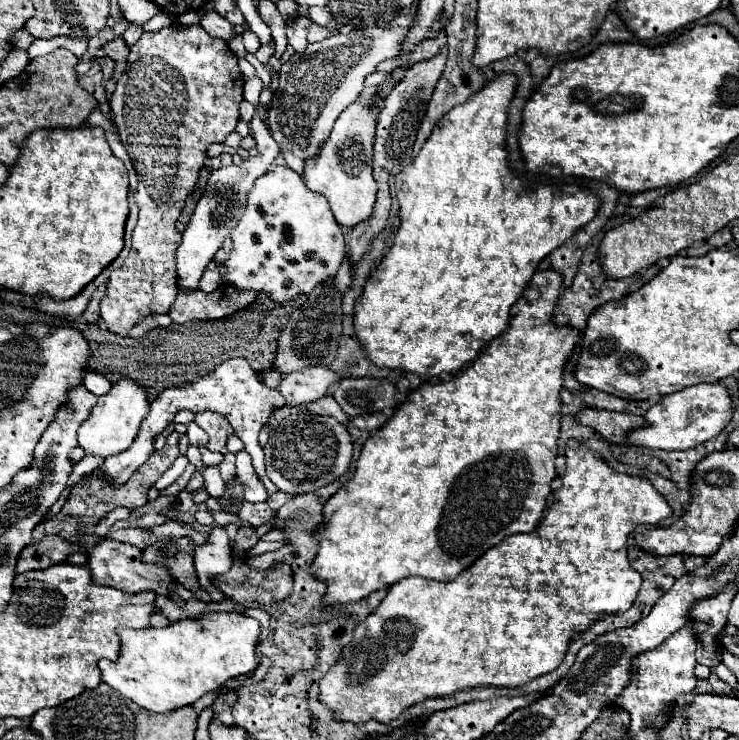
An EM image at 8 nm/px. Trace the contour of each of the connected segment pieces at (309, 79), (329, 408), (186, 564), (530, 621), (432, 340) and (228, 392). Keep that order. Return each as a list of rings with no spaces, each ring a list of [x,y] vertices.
[[[417,3],[403,7],[403,11],[399,11],[391,21],[387,21],[387,25],[381,23],[381,25],[365,25],[365,27],[353,27],[349,31],[339,31],[337,35],[333,35],[325,41],[307,45],[305,53],[295,53],[287,63],[283,63],[281,75],[279,75],[279,87],[273,93],[273,105],[269,109],[269,131],[271,131],[273,139],[277,141],[277,145],[281,147],[281,153],[283,153],[289,169],[293,169],[295,173],[299,173],[303,177],[305,161],[317,157],[317,153],[319,153],[321,145],[327,141],[337,117],[365,89],[365,85],[363,85],[365,77],[369,73],[375,73],[375,69],[381,61],[393,59],[395,55],[399,55],[401,43],[403,43],[405,35],[409,33],[409,27],[415,21],[415,13],[417,13]]]
[[[325,395],[325,397],[321,397],[321,399],[313,401],[313,403],[303,405],[303,409],[305,409],[307,413],[315,413],[315,415],[331,415],[331,417],[335,417],[339,423],[347,423],[347,421],[349,421],[349,417],[341,411],[341,407],[339,407],[339,405],[333,401],[333,397],[329,397],[329,395]]]
[[[179,537],[179,539],[163,539],[143,551],[143,559],[147,563],[159,563],[167,569],[171,569],[171,575],[177,583],[181,583],[185,589],[193,591],[199,599],[205,603],[211,601],[211,597],[201,587],[195,565],[193,565],[193,551],[195,543],[191,537]]]
[[[571,439],[567,443],[565,449],[565,457],[567,457],[567,469],[561,475],[563,485],[555,491],[555,499],[553,505],[547,509],[547,515],[543,519],[541,525],[535,527],[535,531],[531,533],[517,533],[511,535],[507,539],[503,539],[503,543],[491,547],[491,551],[487,551],[481,559],[477,559],[477,563],[473,563],[471,567],[467,567],[467,571],[461,571],[453,581],[429,581],[423,577],[407,577],[401,579],[399,583],[389,587],[387,597],[379,603],[379,607],[363,621],[355,627],[353,633],[353,641],[343,649],[337,665],[323,677],[321,683],[321,693],[319,699],[321,703],[329,705],[329,709],[333,711],[337,721],[351,721],[351,723],[365,723],[365,721],[381,721],[381,723],[389,723],[393,719],[397,719],[407,707],[425,701],[429,697],[437,697],[437,695],[449,695],[461,689],[471,689],[471,687],[479,687],[479,685],[497,685],[497,687],[519,687],[529,683],[531,679],[551,673],[553,669],[557,669],[567,653],[567,647],[573,639],[575,633],[585,631],[591,623],[603,619],[605,615],[611,613],[619,613],[619,611],[627,611],[631,609],[637,591],[641,587],[641,575],[631,567],[629,557],[627,557],[627,537],[629,533],[643,523],[659,523],[667,517],[673,515],[669,503],[665,501],[665,497],[651,485],[651,481],[647,477],[631,477],[631,475],[623,475],[613,471],[593,449],[589,449],[585,443],[579,443],[575,439]]]
[[[503,73],[503,75],[495,75],[481,91],[477,91],[475,95],[471,95],[465,103],[455,105],[451,111],[447,111],[443,115],[443,119],[437,121],[437,125],[433,127],[429,139],[425,141],[425,145],[421,147],[421,151],[417,153],[417,157],[397,175],[395,179],[395,189],[397,189],[397,199],[399,199],[399,219],[401,225],[397,229],[395,241],[391,245],[391,249],[387,251],[387,255],[383,257],[381,265],[371,273],[369,281],[365,283],[365,291],[359,297],[357,305],[355,305],[355,333],[359,337],[359,341],[363,343],[367,355],[371,357],[371,363],[379,365],[379,367],[389,367],[389,369],[397,369],[397,371],[407,371],[407,373],[417,373],[421,379],[429,381],[429,379],[437,379],[443,373],[451,373],[461,369],[463,365],[467,365],[469,361],[473,361],[479,351],[495,337],[503,335],[509,327],[509,311],[511,305],[521,297],[523,289],[527,287],[527,283],[531,281],[535,269],[539,267],[539,263],[559,245],[563,245],[577,229],[581,229],[585,223],[589,223],[599,205],[601,199],[595,191],[583,189],[579,185],[539,185],[539,189],[525,189],[523,179],[511,171],[507,157],[507,113],[509,113],[509,103],[515,97],[519,79],[515,75]]]
[[[229,359],[229,361],[221,363],[213,373],[205,375],[203,379],[199,379],[197,383],[185,383],[185,385],[179,385],[179,387],[165,389],[151,403],[151,409],[149,409],[147,417],[141,421],[139,433],[137,433],[135,441],[131,443],[131,447],[127,451],[123,451],[123,455],[113,455],[111,459],[105,459],[101,463],[101,467],[97,471],[93,471],[93,475],[105,477],[115,487],[127,483],[131,479],[131,475],[137,471],[137,467],[143,465],[149,459],[149,455],[155,451],[155,447],[153,447],[155,437],[165,431],[165,427],[173,421],[177,411],[181,411],[181,409],[189,409],[189,411],[195,411],[195,413],[199,413],[199,411],[215,411],[215,413],[221,413],[237,429],[239,439],[245,443],[245,451],[253,459],[253,467],[257,471],[257,477],[265,483],[267,493],[273,495],[277,491],[277,487],[265,477],[265,457],[263,457],[263,447],[259,445],[257,437],[259,437],[259,431],[263,429],[265,421],[271,417],[271,413],[275,409],[281,409],[281,407],[289,407],[285,397],[277,389],[265,387],[259,381],[257,373],[251,369],[247,359]]]

